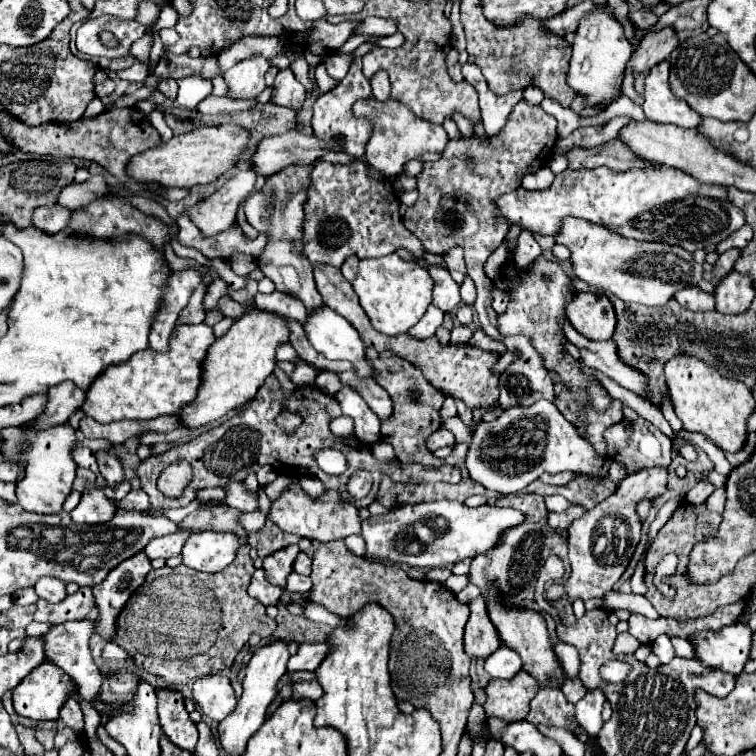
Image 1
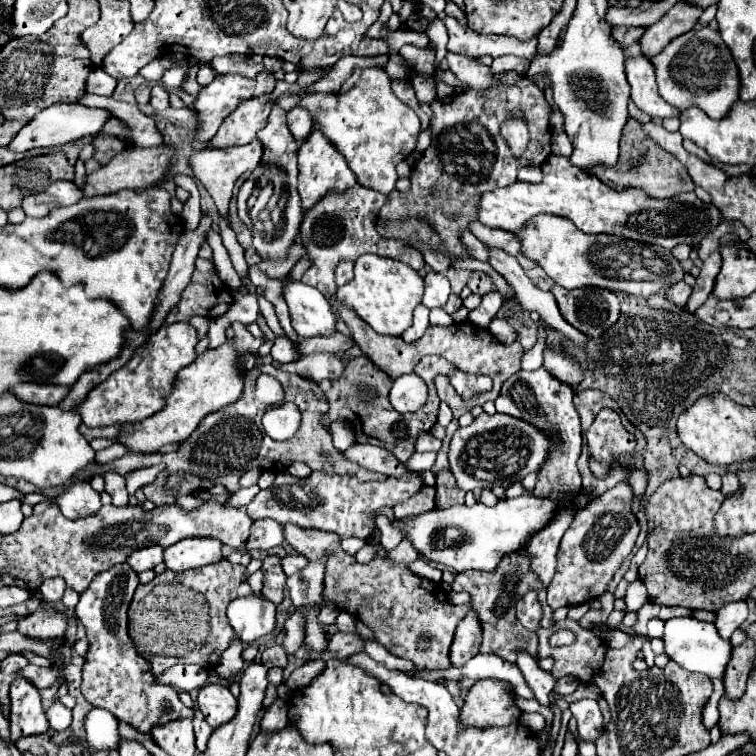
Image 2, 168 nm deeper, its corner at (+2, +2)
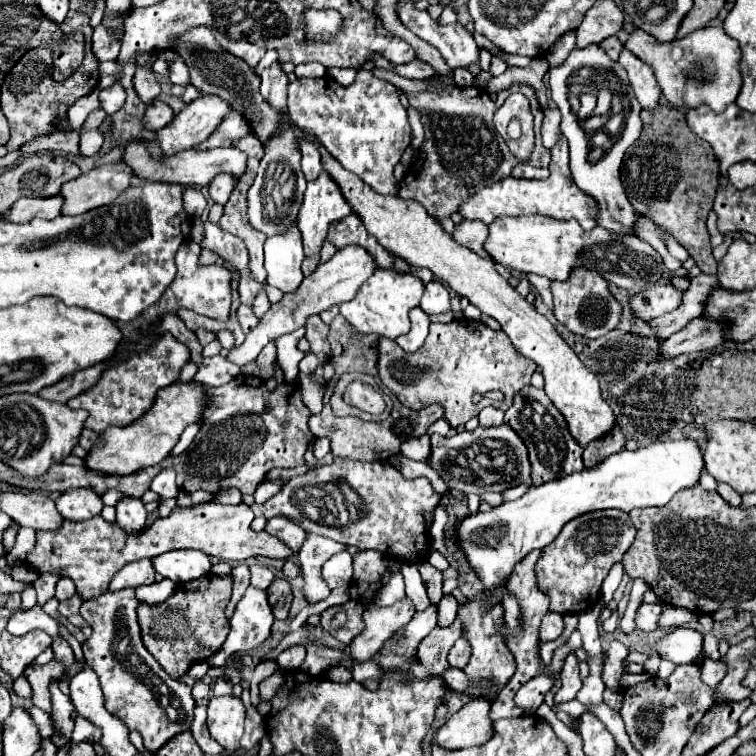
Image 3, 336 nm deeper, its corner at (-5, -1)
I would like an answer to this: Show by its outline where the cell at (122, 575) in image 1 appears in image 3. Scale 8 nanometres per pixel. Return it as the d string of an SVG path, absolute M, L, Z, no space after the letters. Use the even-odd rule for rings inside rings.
M134 589L104 593L84 601L80 615L92 627L92 635L82 645L82 651L86 663L92 665L100 679L106 709L128 729L136 729L144 739L144 747L150 753L156 753L174 735L190 729L194 699L192 689L186 683L172 679L142 645L136 607L138 599L134 597Z

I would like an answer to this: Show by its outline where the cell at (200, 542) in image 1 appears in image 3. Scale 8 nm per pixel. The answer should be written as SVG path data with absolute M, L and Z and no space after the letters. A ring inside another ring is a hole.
M168 551L152 559L156 573L174 579L176 583L188 583L210 573L210 559L200 551Z

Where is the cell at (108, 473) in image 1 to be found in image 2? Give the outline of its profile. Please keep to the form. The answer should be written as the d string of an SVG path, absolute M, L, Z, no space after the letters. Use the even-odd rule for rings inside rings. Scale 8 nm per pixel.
M109 472L109 474L103 476L103 480L105 480L105 490L113 498L113 504L115 506L125 506L127 498L129 498L129 494L125 490L125 478L117 472Z

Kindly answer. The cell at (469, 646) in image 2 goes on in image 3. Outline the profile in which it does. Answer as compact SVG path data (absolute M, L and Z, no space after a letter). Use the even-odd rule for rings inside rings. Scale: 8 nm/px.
M460 637L460 639L452 645L452 649L450 649L450 653L448 653L450 665L456 667L456 669L464 669L464 665L468 663L468 653L470 653L468 641L464 641L464 637Z

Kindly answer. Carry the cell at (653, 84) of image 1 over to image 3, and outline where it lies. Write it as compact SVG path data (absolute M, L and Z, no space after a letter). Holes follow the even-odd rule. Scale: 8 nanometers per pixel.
M622 49L620 51L618 63L628 71L628 79L630 79L630 85L634 89L634 95L636 95L638 103L644 109L656 107L658 101L660 101L662 91L660 91L660 87L656 83L656 77L654 77L652 67L646 65L642 59L638 59L628 49Z

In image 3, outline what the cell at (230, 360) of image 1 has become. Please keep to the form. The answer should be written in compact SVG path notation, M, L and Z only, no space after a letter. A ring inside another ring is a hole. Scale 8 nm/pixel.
M172 383L170 387L164 387L156 393L156 401L154 405L148 409L148 413L144 413L140 419L136 419L134 423L126 425L126 427L108 427L92 445L92 449L88 451L88 455L84 457L84 465L88 469L92 469L94 473L112 473L112 475L130 475L138 469L150 467L150 465L158 465L162 459L166 459L170 455L170 451L174 449L174 445L178 443L182 431L190 425L200 421L200 413L204 411L204 387L196 385L196 383Z

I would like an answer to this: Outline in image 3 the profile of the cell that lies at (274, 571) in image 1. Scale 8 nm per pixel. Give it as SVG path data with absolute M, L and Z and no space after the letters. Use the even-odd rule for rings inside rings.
M274 579L272 585L266 589L266 593L268 593L268 603L274 619L288 619L288 611L292 603L290 583L286 579Z

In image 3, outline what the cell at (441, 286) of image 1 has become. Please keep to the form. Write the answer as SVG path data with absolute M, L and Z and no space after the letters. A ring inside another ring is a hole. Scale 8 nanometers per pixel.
M430 281L424 289L424 295L420 299L418 305L426 315L434 315L434 313L444 313L450 309L450 295L448 295L448 287L442 285L440 281Z

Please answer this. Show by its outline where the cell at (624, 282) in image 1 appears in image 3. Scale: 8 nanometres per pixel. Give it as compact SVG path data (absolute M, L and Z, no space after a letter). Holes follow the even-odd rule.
M524 215L524 217L498 217L488 225L490 233L488 239L484 243L484 251L490 255L490 259L498 265L504 265L508 269L516 269L516 271L524 271L524 273L536 273L536 275L544 275L550 281L566 281L568 273L572 271L572 267L580 265L584 269L596 269L596 273L600 273L606 281L616 283L618 287L630 289L630 291L642 291L648 289L652 285L656 285L662 277L664 277L664 263L660 259L660 255L656 253L656 249L652 249L652 245L648 245L646 241L638 239L638 237L612 237L612 233L594 227L592 231L586 231L580 227L578 221L556 221L550 217L542 217L542 215Z

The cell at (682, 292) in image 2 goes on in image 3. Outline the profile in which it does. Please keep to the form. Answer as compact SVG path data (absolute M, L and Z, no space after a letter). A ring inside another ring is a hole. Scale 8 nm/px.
M670 283L666 285L654 285L650 289L644 289L636 293L630 299L630 307L634 317L642 321L652 321L664 313L670 313L676 309L682 301L682 291L674 289Z

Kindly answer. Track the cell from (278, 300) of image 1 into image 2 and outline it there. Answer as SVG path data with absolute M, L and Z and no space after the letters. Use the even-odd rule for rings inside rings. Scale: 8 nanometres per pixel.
M307 256L303 257L289 273L289 279L291 282L300 281L309 266L311 266L311 261L307 258Z

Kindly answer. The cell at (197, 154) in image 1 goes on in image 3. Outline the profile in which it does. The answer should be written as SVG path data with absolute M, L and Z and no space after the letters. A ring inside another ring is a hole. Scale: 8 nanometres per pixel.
M122 161L82 173L64 185L60 193L64 197L60 215L80 215L112 203L116 199L116 193L130 187L130 179L132 173L128 173L128 165Z

